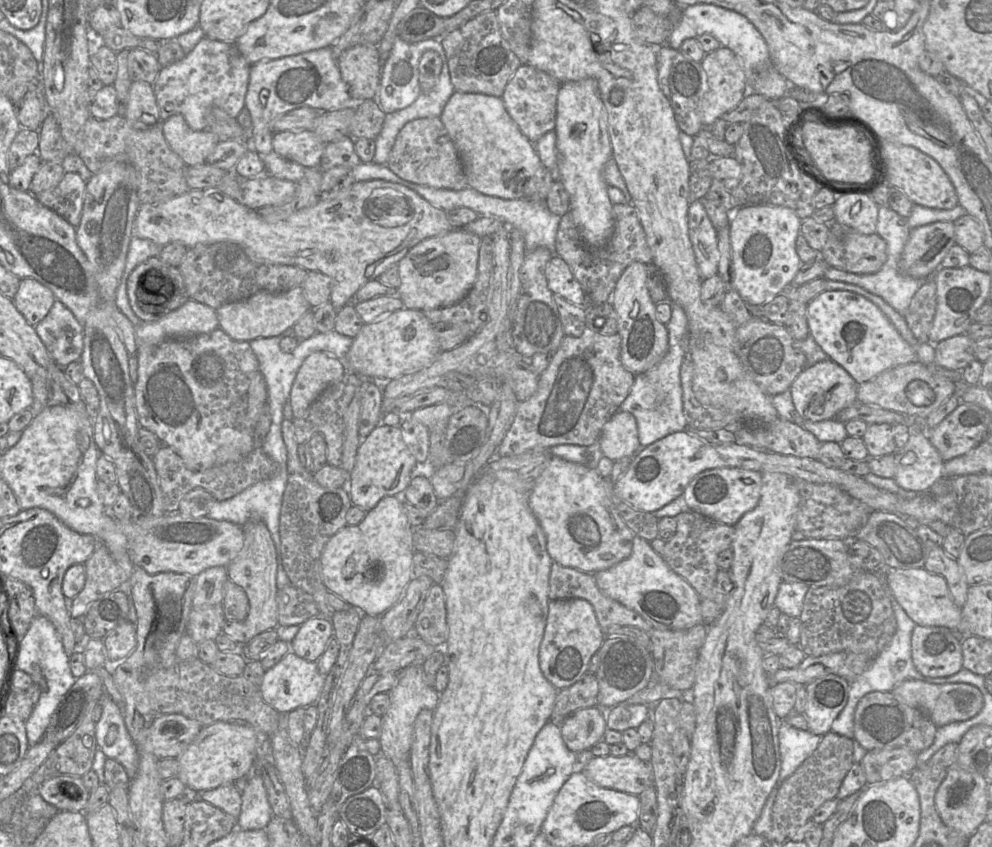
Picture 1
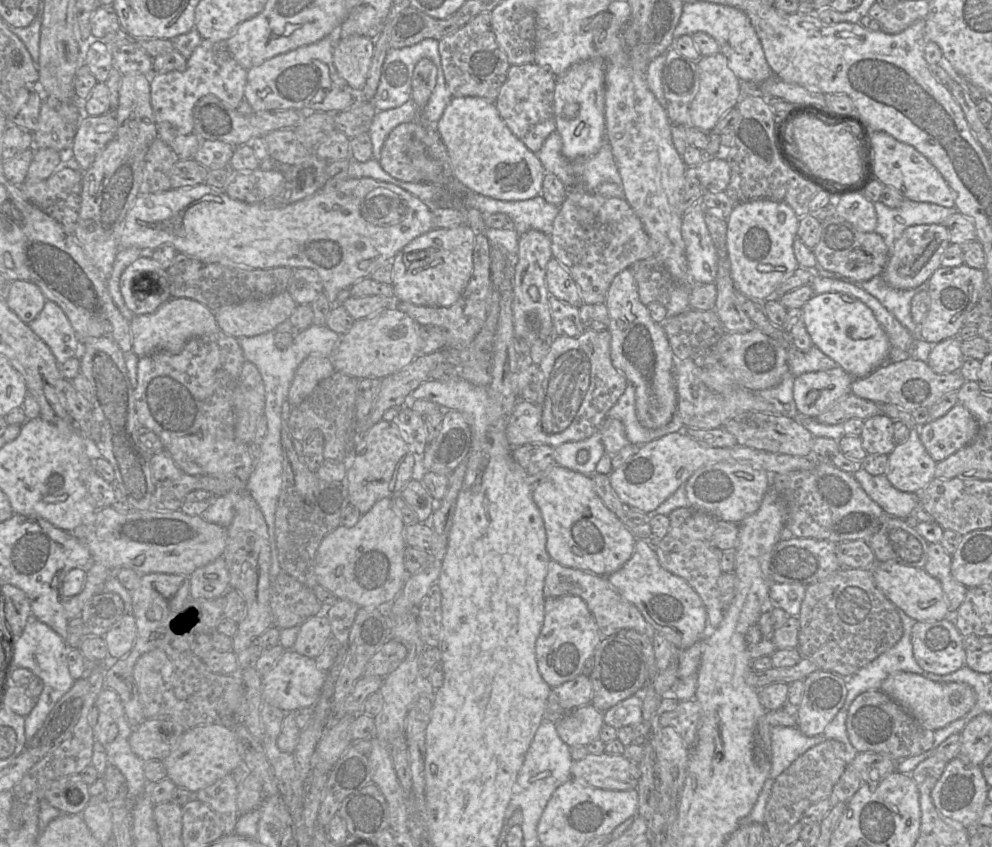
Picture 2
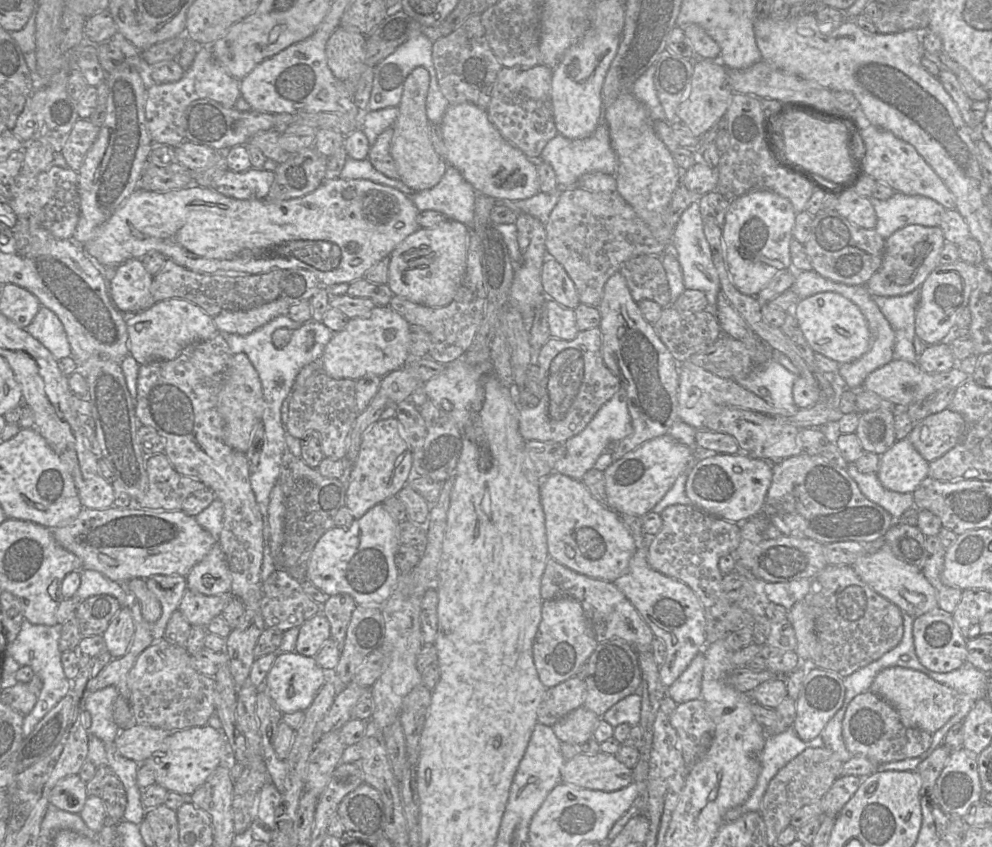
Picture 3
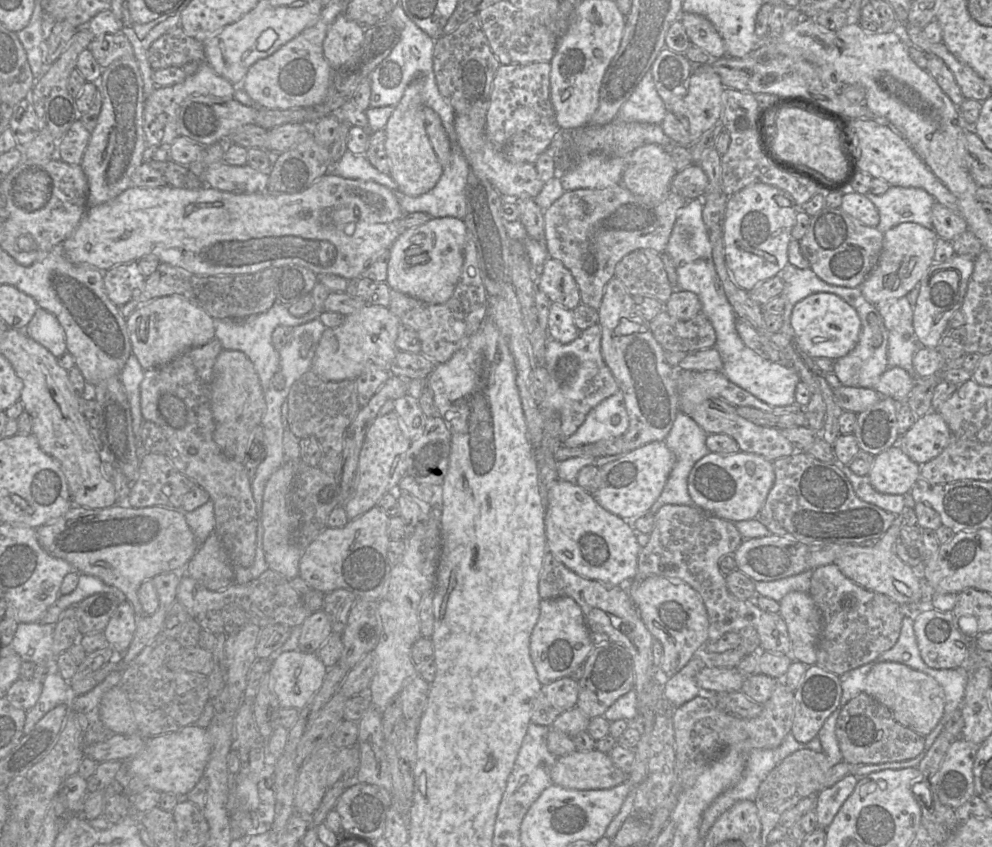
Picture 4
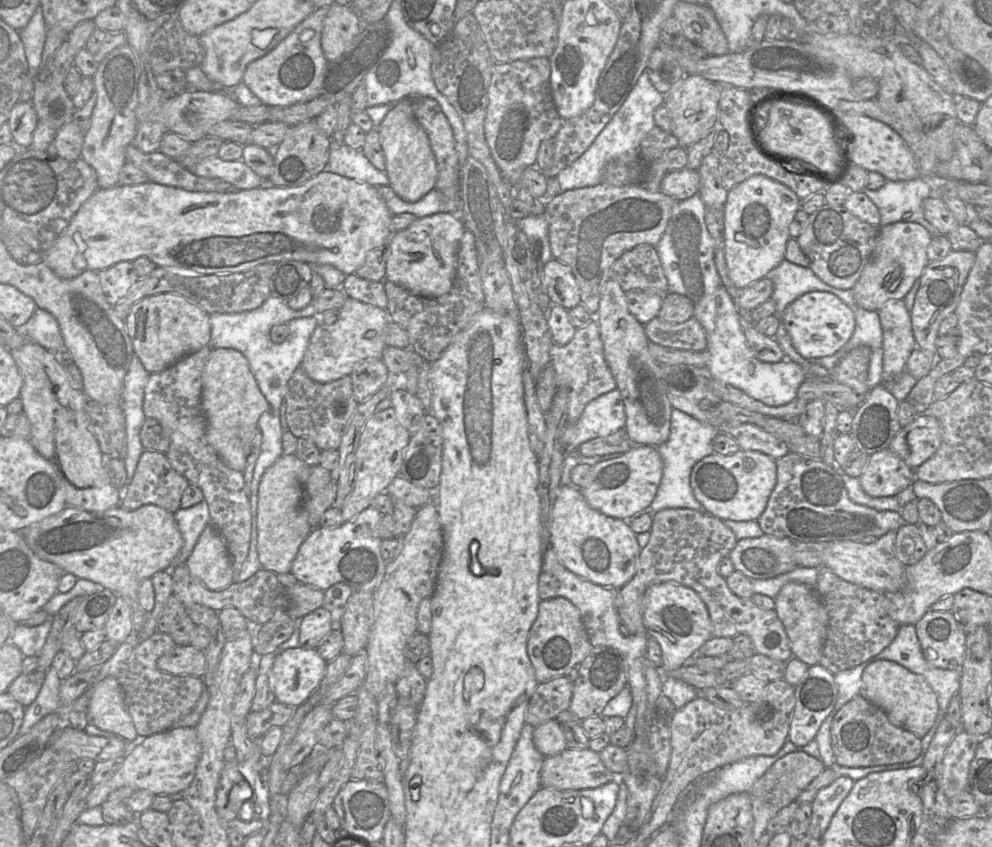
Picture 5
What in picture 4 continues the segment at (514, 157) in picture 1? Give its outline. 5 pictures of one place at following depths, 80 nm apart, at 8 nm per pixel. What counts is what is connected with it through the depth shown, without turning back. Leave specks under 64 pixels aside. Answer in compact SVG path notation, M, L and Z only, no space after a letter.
M456 115L454 128L470 169L482 172L502 196L535 198L541 192L545 183L538 176L535 164L513 163L505 159L488 140L485 130L478 129L466 115Z

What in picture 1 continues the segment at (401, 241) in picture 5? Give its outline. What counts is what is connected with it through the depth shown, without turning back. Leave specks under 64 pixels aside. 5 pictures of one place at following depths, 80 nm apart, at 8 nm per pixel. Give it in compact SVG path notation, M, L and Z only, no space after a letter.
M461 228L425 239L415 245L397 266L401 279L398 296L405 308L427 310L454 305L462 300L477 278L481 238Z

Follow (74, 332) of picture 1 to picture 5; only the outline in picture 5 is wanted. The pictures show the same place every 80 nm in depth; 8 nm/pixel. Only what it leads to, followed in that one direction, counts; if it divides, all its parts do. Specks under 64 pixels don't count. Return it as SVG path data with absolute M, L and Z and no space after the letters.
M36 308L28 322L22 328L26 337L51 352L64 347L59 324L48 311Z

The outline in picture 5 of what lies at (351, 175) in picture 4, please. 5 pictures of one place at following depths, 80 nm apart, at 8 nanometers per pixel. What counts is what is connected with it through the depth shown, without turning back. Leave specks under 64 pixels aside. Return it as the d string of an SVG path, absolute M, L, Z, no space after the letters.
M346 144L333 147L325 171L354 179L373 186L389 186L389 178L376 169L365 157L362 150L355 150Z

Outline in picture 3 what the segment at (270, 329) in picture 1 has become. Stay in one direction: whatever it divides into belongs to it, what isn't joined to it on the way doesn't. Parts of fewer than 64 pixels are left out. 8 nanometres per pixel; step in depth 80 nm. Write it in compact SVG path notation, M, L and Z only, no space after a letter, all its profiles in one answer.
M278 298L259 307L244 311L224 311L213 317L218 332L247 335L273 320L287 315L290 305Z

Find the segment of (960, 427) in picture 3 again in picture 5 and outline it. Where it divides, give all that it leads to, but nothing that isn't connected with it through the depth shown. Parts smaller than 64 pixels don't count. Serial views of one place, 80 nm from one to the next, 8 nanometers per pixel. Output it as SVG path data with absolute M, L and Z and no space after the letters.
M919 414L914 421L902 427L888 448L911 469L918 468L938 450L942 443L942 429L939 421L928 414Z

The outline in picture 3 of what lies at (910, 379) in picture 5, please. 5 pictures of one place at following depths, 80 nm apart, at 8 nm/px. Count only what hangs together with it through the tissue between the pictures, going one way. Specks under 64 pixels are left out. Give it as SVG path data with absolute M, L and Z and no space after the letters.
M919 287L903 296L872 295L895 333L894 360L917 363L918 357L929 346L915 332L916 309L920 294Z

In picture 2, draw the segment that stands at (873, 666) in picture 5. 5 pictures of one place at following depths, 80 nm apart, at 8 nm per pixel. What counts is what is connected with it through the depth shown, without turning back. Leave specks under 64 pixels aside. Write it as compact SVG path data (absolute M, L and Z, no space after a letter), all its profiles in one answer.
M896 672L881 684L880 691L901 706L921 726L936 731L965 716L976 703L972 687L962 683L935 683L920 675Z

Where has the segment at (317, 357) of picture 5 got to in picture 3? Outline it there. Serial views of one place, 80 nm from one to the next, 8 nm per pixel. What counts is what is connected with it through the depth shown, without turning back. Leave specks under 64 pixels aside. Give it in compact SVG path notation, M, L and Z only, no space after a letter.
M376 306L363 317L350 319L346 327L334 332L320 358L320 369L335 379L358 380L366 374L380 377L404 366L409 353L410 324L390 306Z

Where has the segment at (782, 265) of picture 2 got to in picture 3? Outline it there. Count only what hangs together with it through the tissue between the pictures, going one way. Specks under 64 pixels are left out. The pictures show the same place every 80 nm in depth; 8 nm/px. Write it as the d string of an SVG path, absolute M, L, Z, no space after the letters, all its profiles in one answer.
M752 191L730 200L723 241L730 277L741 293L757 296L781 270L793 268L790 243L795 219L790 200L771 191Z

